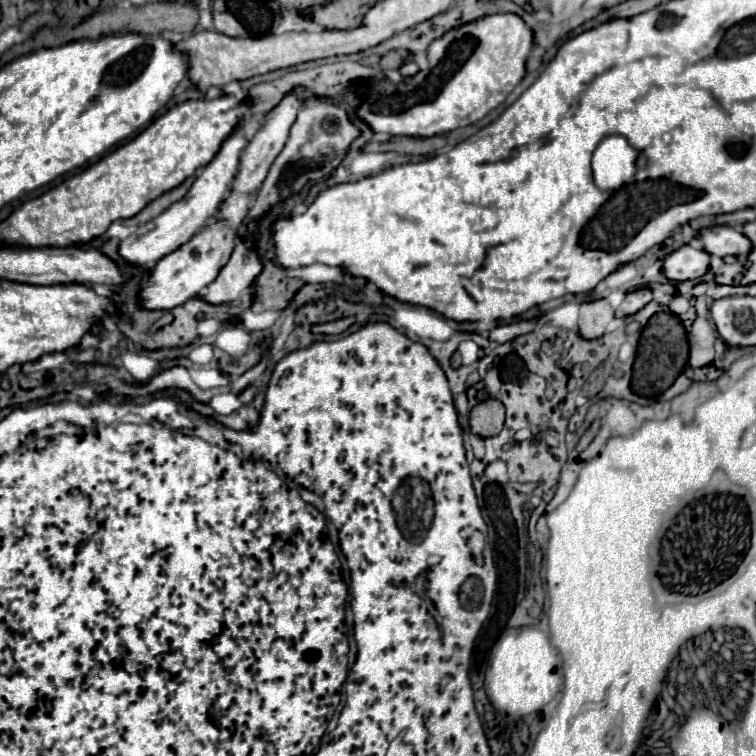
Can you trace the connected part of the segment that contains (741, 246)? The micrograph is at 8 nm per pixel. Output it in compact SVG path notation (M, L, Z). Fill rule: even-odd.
M730 226L704 228L700 232L700 240L704 244L704 250L714 256L734 256L750 252L750 240Z

